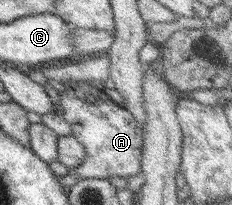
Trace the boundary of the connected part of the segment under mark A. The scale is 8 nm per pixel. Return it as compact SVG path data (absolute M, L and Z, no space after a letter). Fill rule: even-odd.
M66 81L63 84L65 92L60 94L59 101L54 106L54 111L69 123L73 137L79 140L86 153L84 162L75 169L70 169L69 174L77 173L79 177L85 179L107 179L108 177L122 177L125 179L139 174L142 154L142 129L139 128L139 124L135 122L131 113L113 102L104 90L87 82Z

